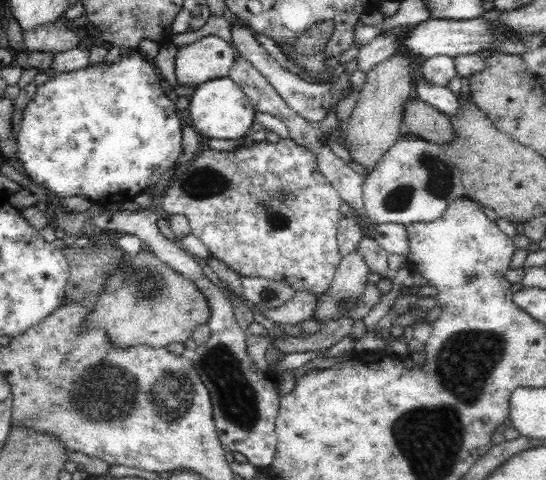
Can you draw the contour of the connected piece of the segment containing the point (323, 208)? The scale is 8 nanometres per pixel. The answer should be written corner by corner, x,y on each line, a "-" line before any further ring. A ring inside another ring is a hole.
292,138
278,144
270,144
268,140
254,142
248,148
238,146
232,152
206,150
170,180
162,198
162,208
170,216
184,214
190,220
190,232
208,246
210,258
224,262
238,276
288,282
296,292
314,292
318,298
324,296
342,262
338,254
340,204
342,198
318,168
316,154

